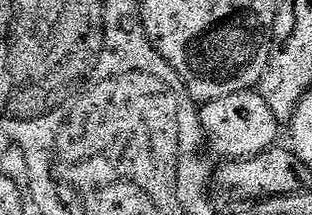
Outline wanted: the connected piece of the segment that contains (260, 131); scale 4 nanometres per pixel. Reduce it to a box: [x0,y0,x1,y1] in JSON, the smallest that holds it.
[199,90,281,159]

